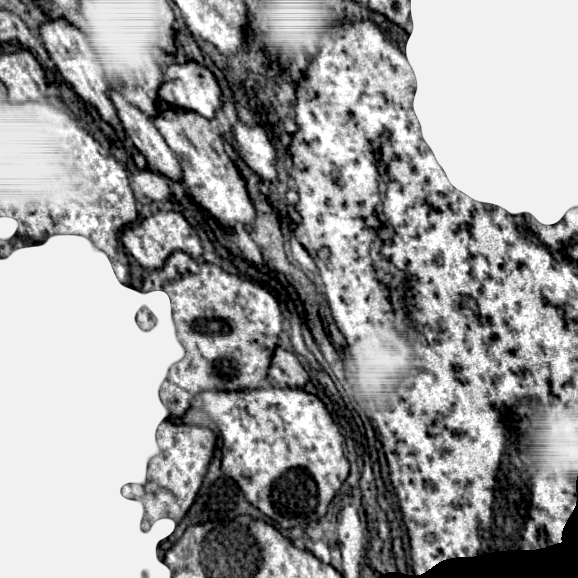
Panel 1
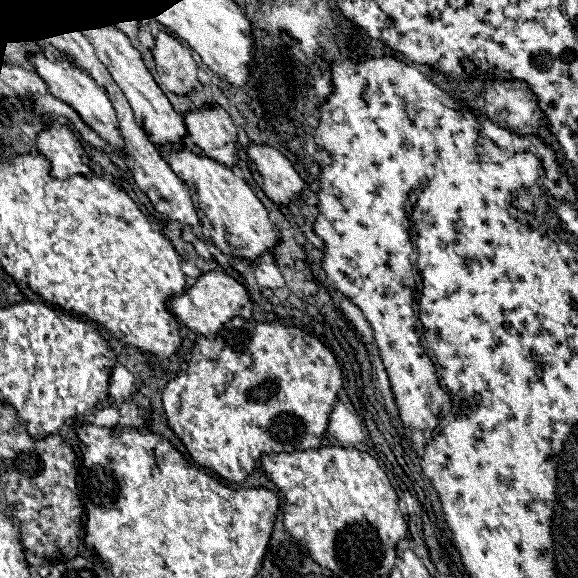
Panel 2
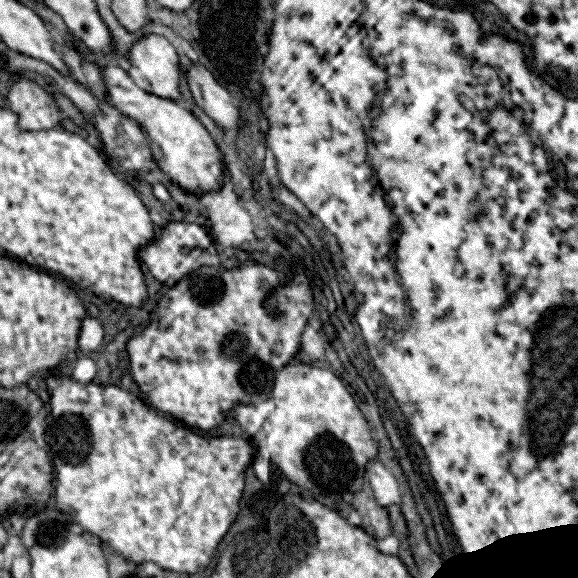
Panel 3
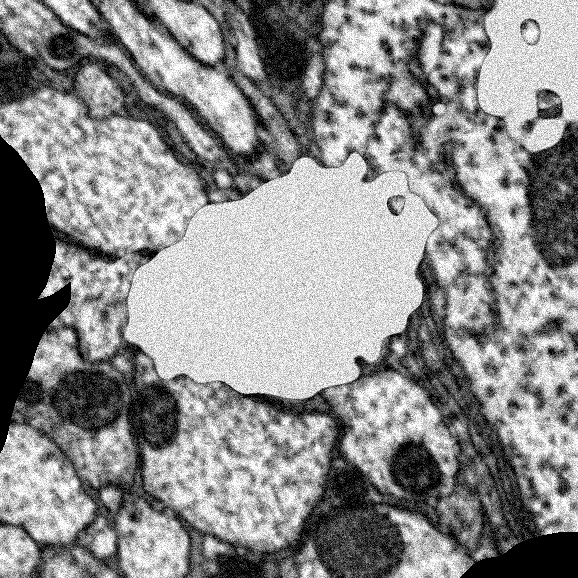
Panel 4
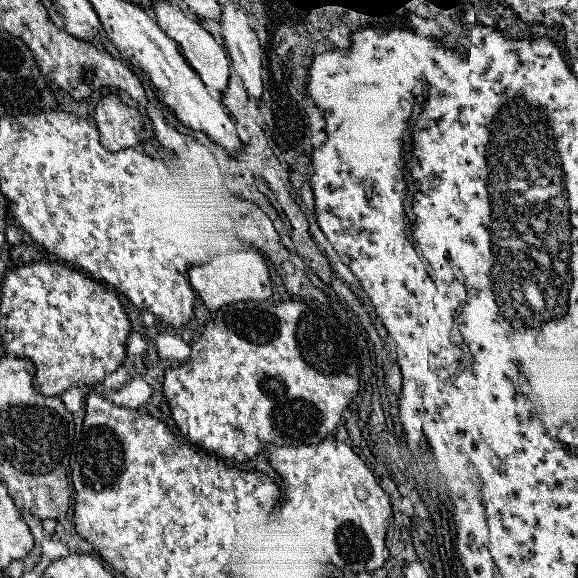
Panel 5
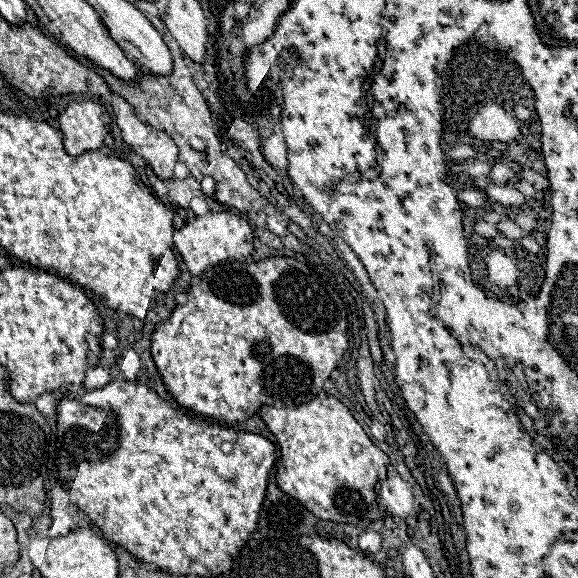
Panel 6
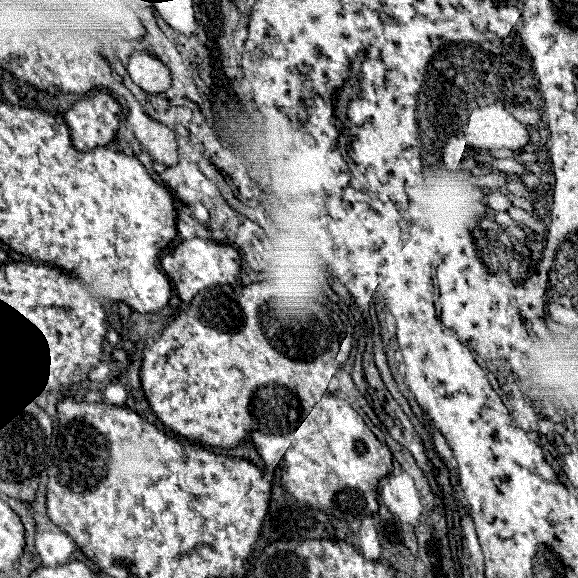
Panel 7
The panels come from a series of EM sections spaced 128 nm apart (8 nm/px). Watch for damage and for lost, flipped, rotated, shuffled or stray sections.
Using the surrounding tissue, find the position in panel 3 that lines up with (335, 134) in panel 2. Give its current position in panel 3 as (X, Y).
(297, 57)

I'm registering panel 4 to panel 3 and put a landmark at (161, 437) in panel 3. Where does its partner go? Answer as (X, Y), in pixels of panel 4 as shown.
(243, 417)

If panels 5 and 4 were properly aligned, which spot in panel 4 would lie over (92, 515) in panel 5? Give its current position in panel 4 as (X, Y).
(159, 471)

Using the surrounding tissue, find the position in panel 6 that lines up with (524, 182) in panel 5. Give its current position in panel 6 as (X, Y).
(494, 165)

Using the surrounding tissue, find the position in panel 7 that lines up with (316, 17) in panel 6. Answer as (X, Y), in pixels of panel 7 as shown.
(302, 47)

